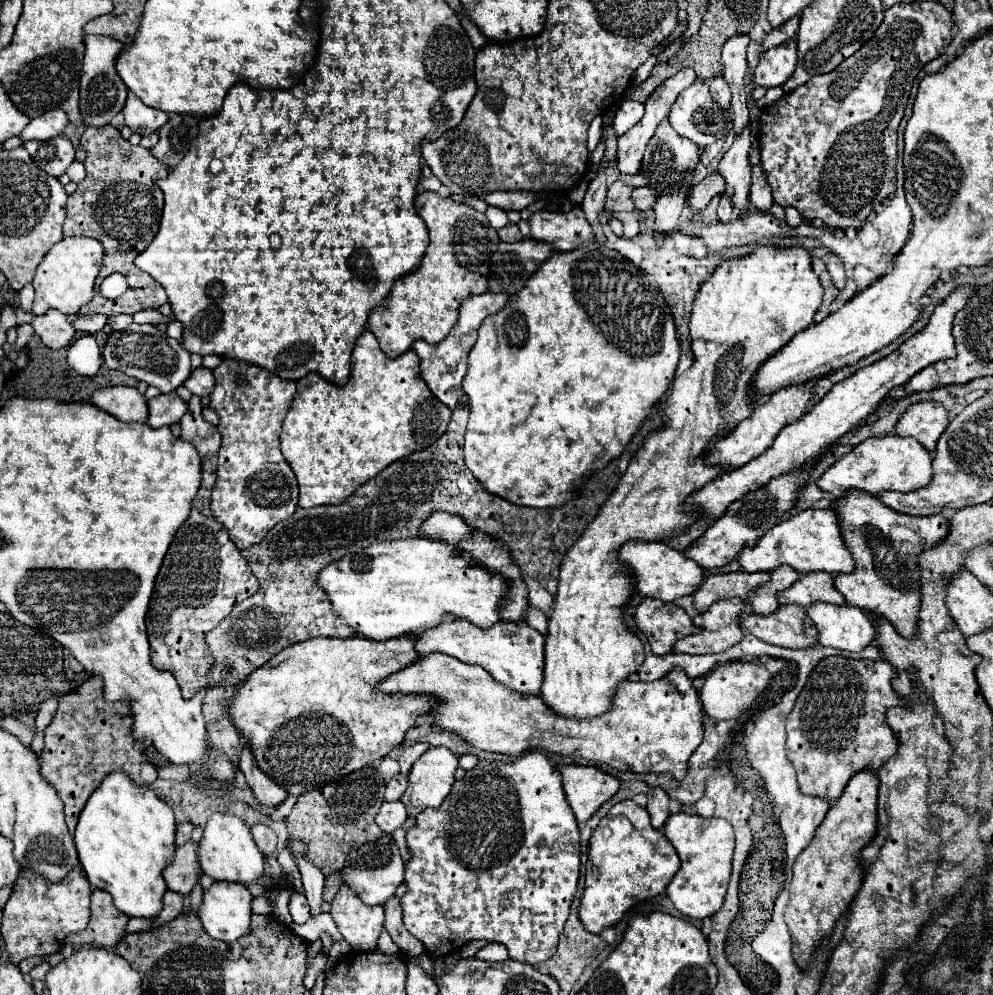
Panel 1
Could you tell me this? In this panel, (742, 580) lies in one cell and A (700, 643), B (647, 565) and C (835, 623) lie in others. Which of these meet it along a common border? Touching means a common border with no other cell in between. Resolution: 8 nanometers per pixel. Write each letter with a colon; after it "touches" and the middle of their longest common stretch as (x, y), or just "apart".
A: touches (725, 599)
B: touches (700, 585)
C: apart

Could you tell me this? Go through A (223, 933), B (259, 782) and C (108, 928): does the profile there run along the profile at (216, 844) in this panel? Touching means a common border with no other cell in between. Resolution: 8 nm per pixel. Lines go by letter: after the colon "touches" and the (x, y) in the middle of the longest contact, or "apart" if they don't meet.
A: touches (231, 881)
B: apart
C: apart

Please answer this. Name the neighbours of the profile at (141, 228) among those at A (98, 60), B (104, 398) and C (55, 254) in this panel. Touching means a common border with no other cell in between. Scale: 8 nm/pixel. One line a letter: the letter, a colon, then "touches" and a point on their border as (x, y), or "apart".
A: touches (98, 126)
B: apart
C: touches (99, 268)

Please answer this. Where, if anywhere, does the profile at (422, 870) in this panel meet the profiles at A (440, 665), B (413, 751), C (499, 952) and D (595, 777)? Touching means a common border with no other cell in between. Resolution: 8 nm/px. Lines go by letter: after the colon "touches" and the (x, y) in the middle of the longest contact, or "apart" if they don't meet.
A: touches (530, 750)
B: apart
C: touches (503, 945)
D: touches (566, 797)

